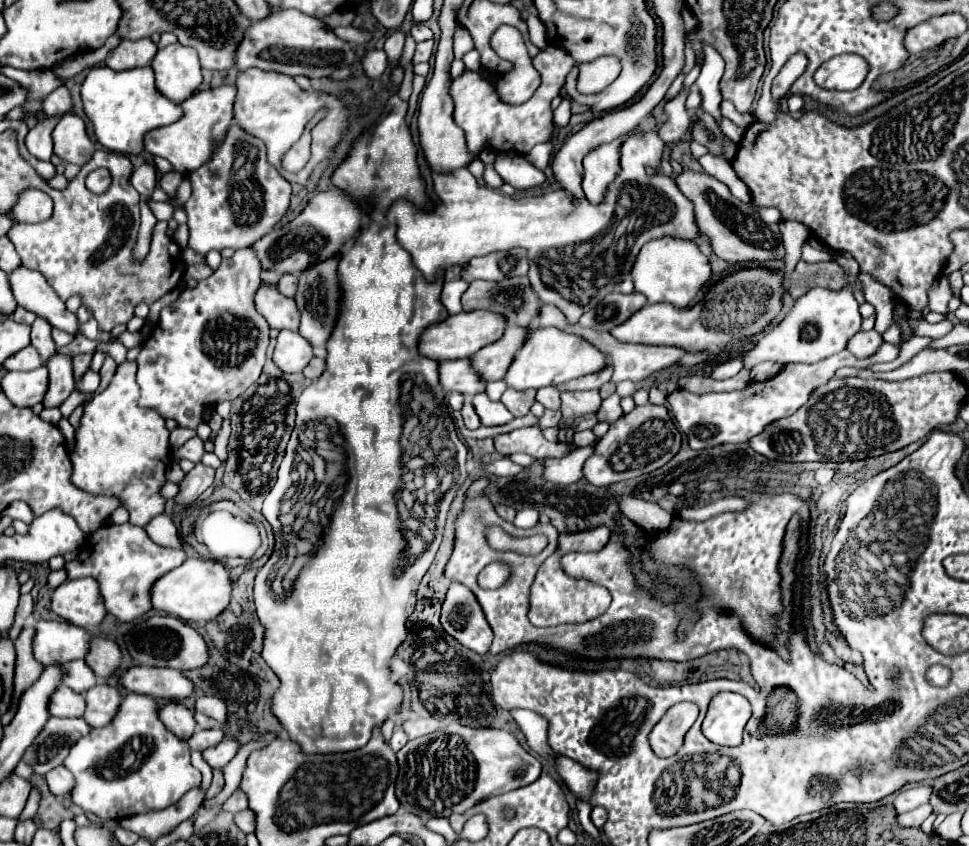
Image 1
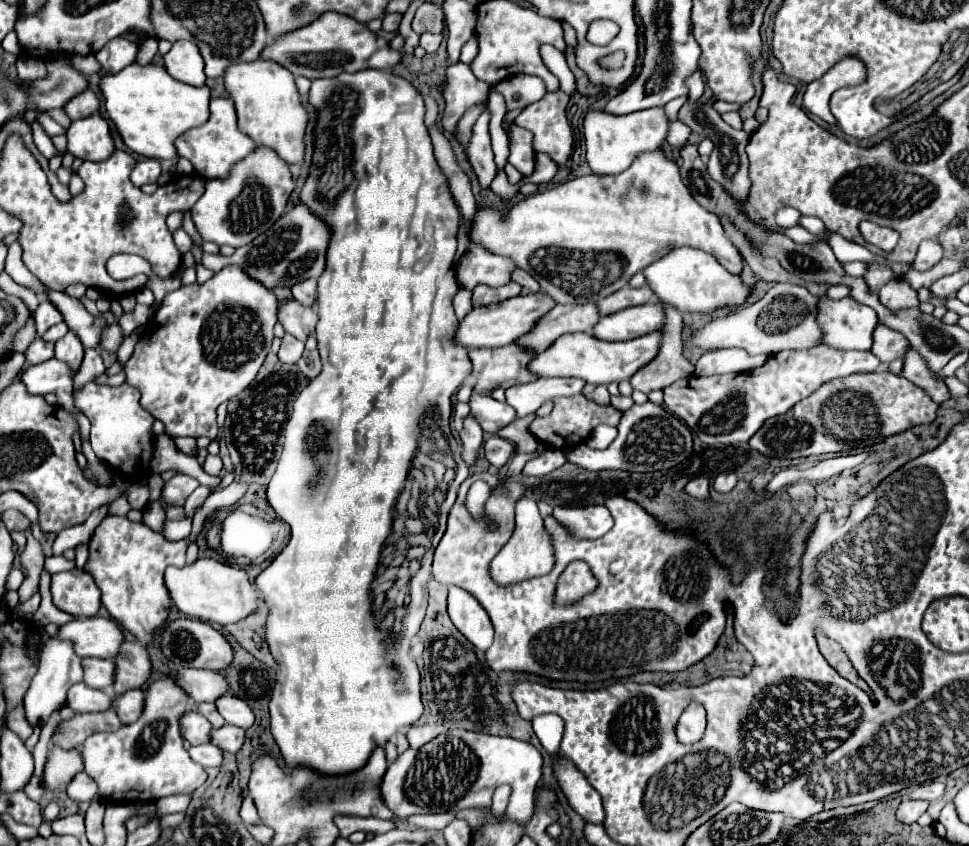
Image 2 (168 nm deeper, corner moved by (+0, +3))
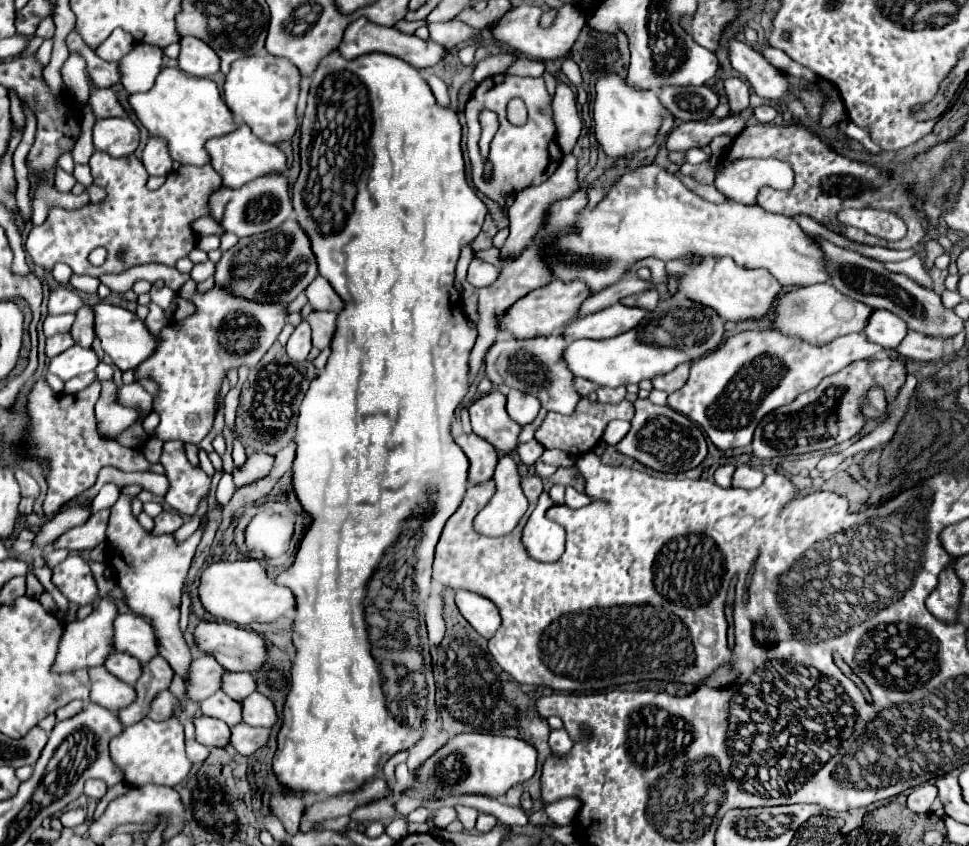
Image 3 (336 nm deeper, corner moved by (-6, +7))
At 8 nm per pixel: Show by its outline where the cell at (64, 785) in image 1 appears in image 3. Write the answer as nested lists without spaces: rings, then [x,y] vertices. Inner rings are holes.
[[[87,780],[83,792],[85,792],[85,796],[89,796],[89,798],[97,798],[97,800],[99,800],[99,798],[105,796],[107,786],[105,786],[105,782],[101,782],[101,780]]]

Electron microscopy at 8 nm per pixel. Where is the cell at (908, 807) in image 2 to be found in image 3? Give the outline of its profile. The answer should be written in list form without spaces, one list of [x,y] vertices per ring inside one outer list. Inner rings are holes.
[[[921,784],[913,788],[913,792],[907,796],[907,806],[915,814],[925,814],[929,812],[935,796],[937,796],[937,788],[933,784]]]

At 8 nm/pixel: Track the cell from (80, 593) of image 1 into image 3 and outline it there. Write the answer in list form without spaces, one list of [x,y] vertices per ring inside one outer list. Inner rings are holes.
[[[69,556],[65,562],[53,568],[53,584],[61,594],[77,606],[93,604],[99,596],[97,582],[87,566],[87,560],[81,556]]]

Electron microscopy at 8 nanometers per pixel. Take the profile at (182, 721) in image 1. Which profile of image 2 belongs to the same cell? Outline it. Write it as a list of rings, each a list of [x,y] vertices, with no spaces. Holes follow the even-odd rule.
[[[189,710],[181,718],[181,734],[185,740],[191,742],[191,746],[207,744],[211,740],[211,722],[207,722],[207,718],[199,712]]]

